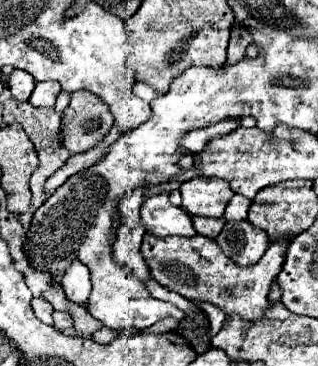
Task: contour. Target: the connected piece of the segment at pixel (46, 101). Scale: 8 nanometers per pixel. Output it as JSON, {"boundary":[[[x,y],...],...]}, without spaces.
{"boundary":[[[37,82],[33,94],[29,96],[29,102],[33,106],[55,106],[55,98],[61,92],[61,86],[57,82]]]}

